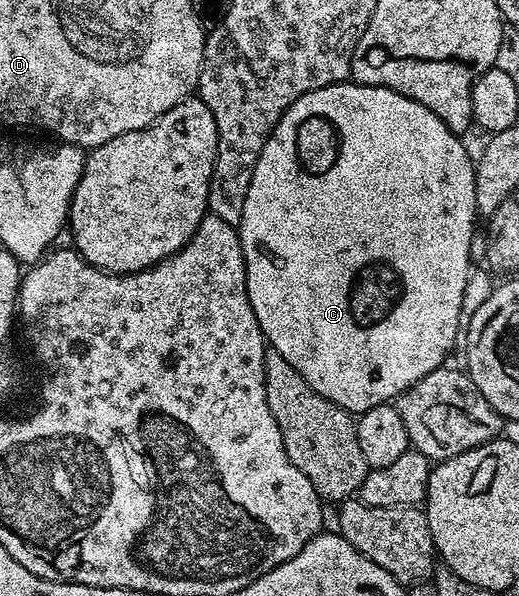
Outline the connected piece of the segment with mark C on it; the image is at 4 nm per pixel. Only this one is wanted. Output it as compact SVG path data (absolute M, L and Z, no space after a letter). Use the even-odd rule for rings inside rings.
M350 80L338 82L325 88L317 88L313 92L305 92L285 111L281 120L273 128L271 135L267 137L265 148L261 148L261 156L257 160L257 168L253 168L253 180L249 180L249 192L245 196L245 212L241 216L239 225L239 239L243 245L243 259L247 269L247 295L249 304L257 316L257 324L261 328L263 337L270 349L281 352L297 372L306 382L321 396L333 400L333 404L340 406L342 410L348 410L351 415L358 416L364 414L369 408L390 403L392 400L404 394L417 380L429 376L429 372L439 369L448 361L447 353L455 346L455 341L461 338L461 319L463 314L463 297L467 294L467 277L471 274L471 237L475 234L475 164L472 155L467 155L467 150L463 147L464 139L460 135L454 134L429 108L425 108L420 102L415 102L411 98L406 98L404 94L398 94L395 90L381 88L380 86L361 86L358 82Z

